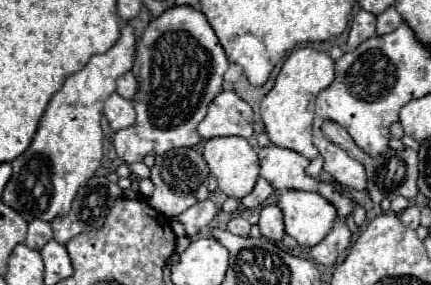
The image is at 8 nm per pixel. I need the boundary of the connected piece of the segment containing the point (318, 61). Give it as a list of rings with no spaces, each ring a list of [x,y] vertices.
[[[298,47],[286,59],[282,71],[276,77],[272,91],[262,99],[260,113],[270,141],[276,147],[292,149],[306,159],[316,159],[318,149],[312,143],[312,119],[314,119],[314,99],[334,81],[334,61],[312,47]]]

